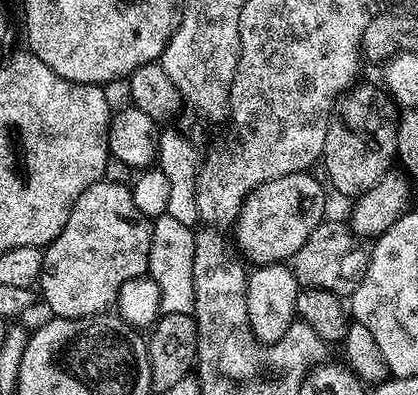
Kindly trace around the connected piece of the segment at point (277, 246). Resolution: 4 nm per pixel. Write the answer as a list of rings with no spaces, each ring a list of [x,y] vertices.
[[[304,172],[301,174],[290,174],[289,176],[281,176],[280,178],[274,178],[273,180],[269,180],[265,184],[261,184],[260,186],[256,187],[251,194],[248,194],[247,198],[243,201],[243,207],[239,212],[239,217],[235,219],[233,223],[233,231],[235,230],[235,238],[233,234],[233,242],[239,245],[238,253],[242,255],[244,259],[248,263],[251,261],[251,264],[255,266],[269,266],[272,264],[283,264],[286,263],[288,260],[294,259],[295,253],[299,251],[301,248],[301,244],[305,244],[305,240],[309,240],[309,236],[311,235],[314,230],[319,226],[319,223],[324,221],[325,214],[323,214],[323,186],[324,183],[320,181],[318,182],[317,179],[314,178],[314,173],[311,172]]]

